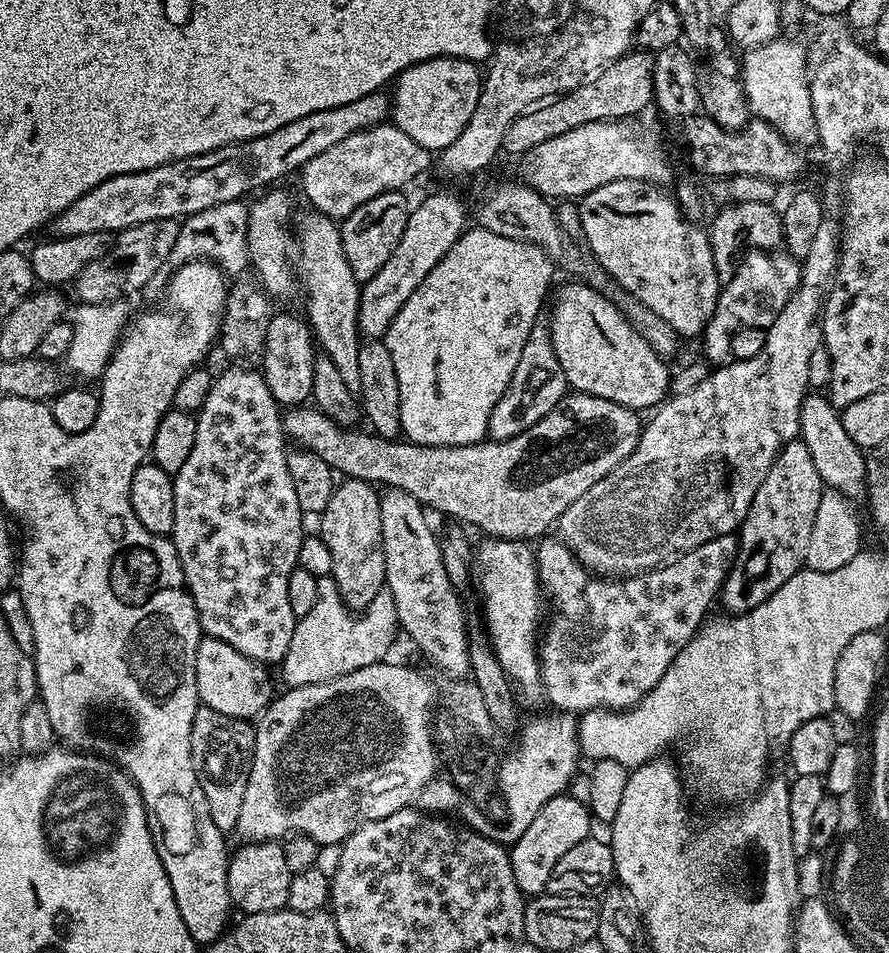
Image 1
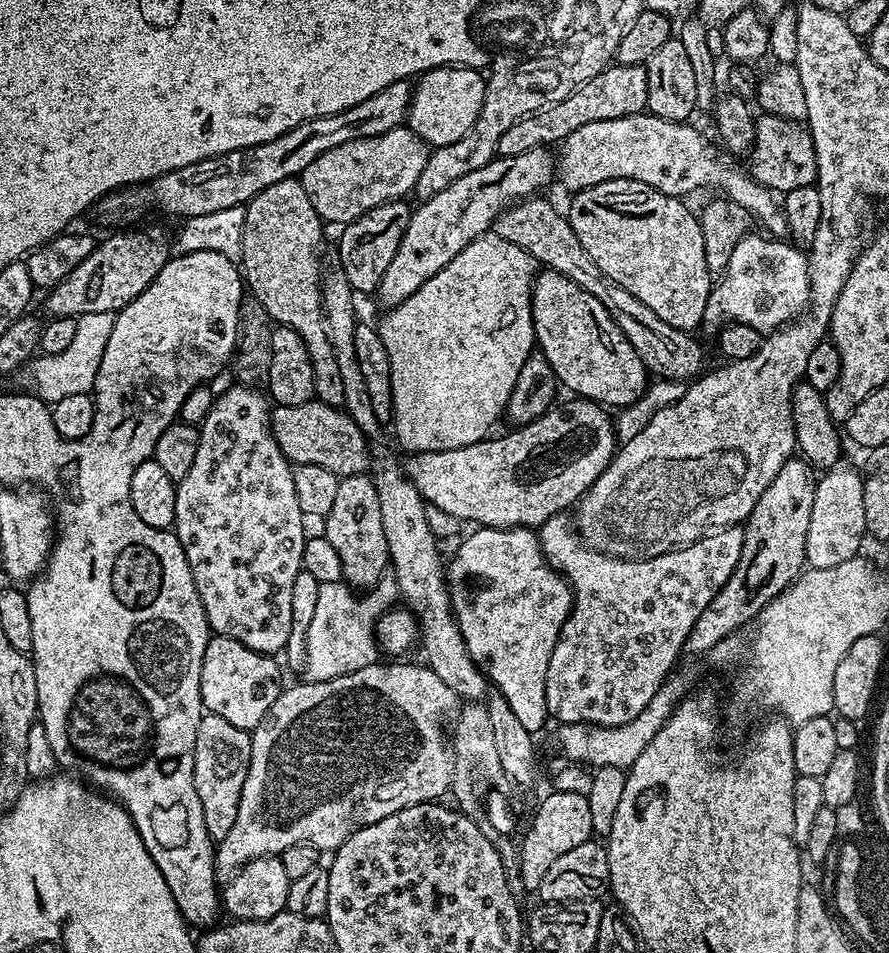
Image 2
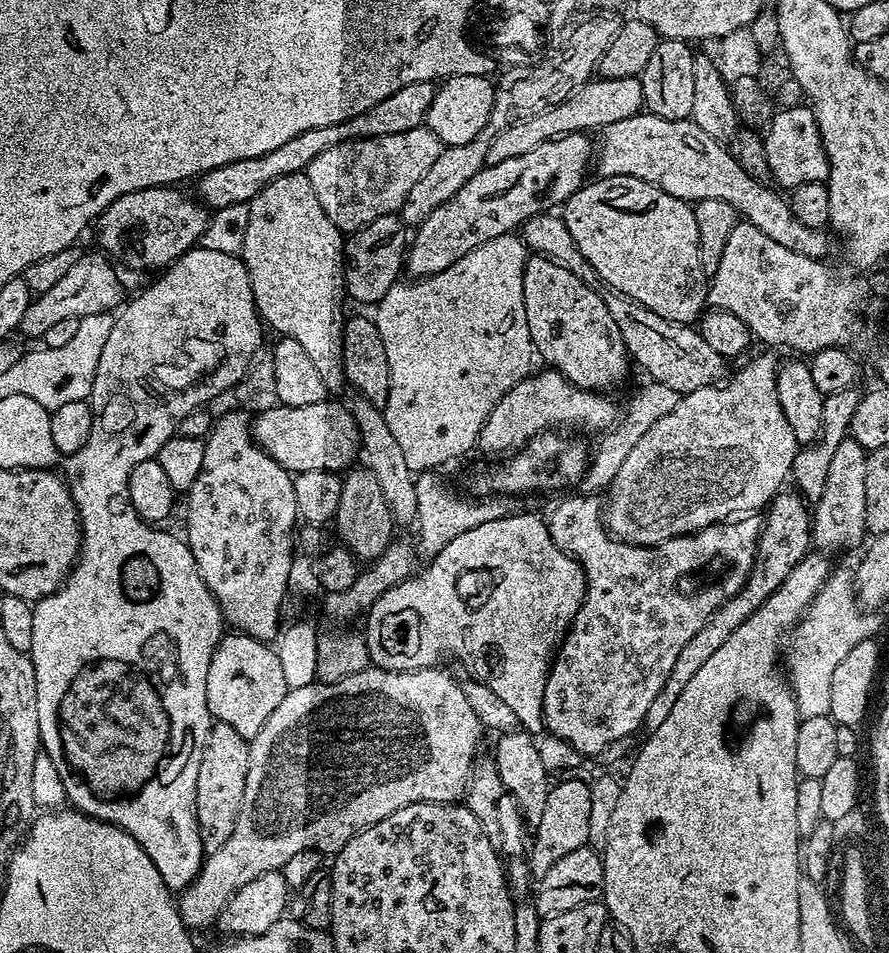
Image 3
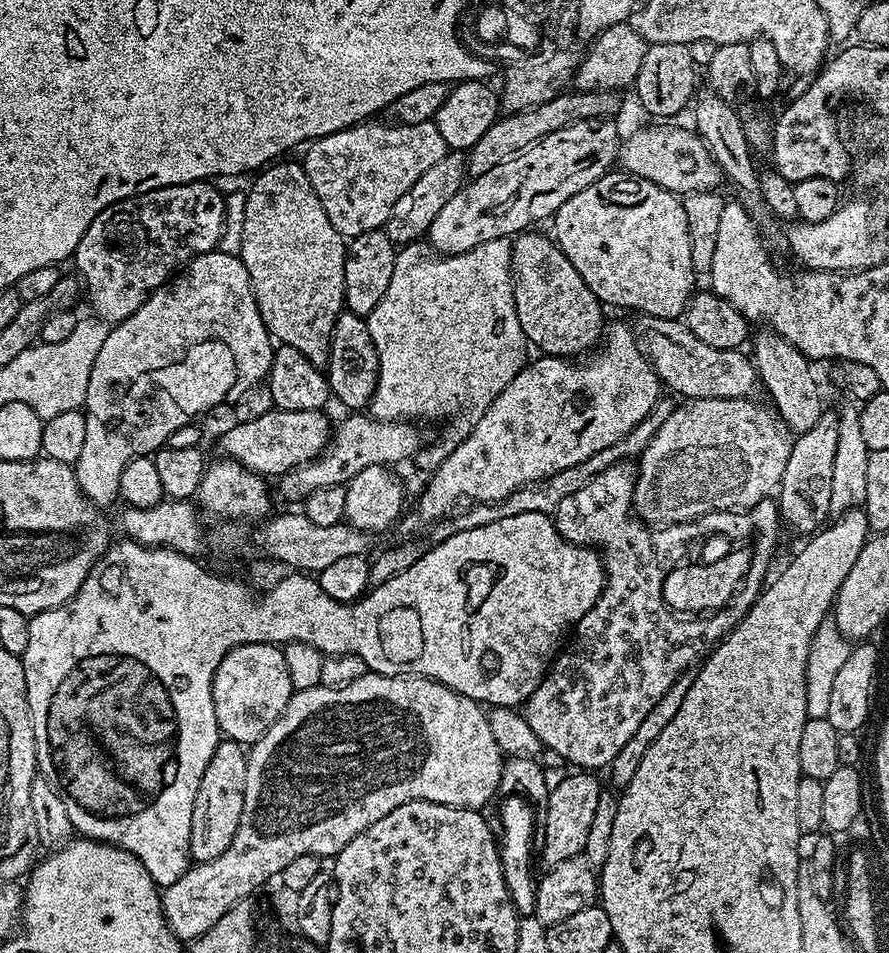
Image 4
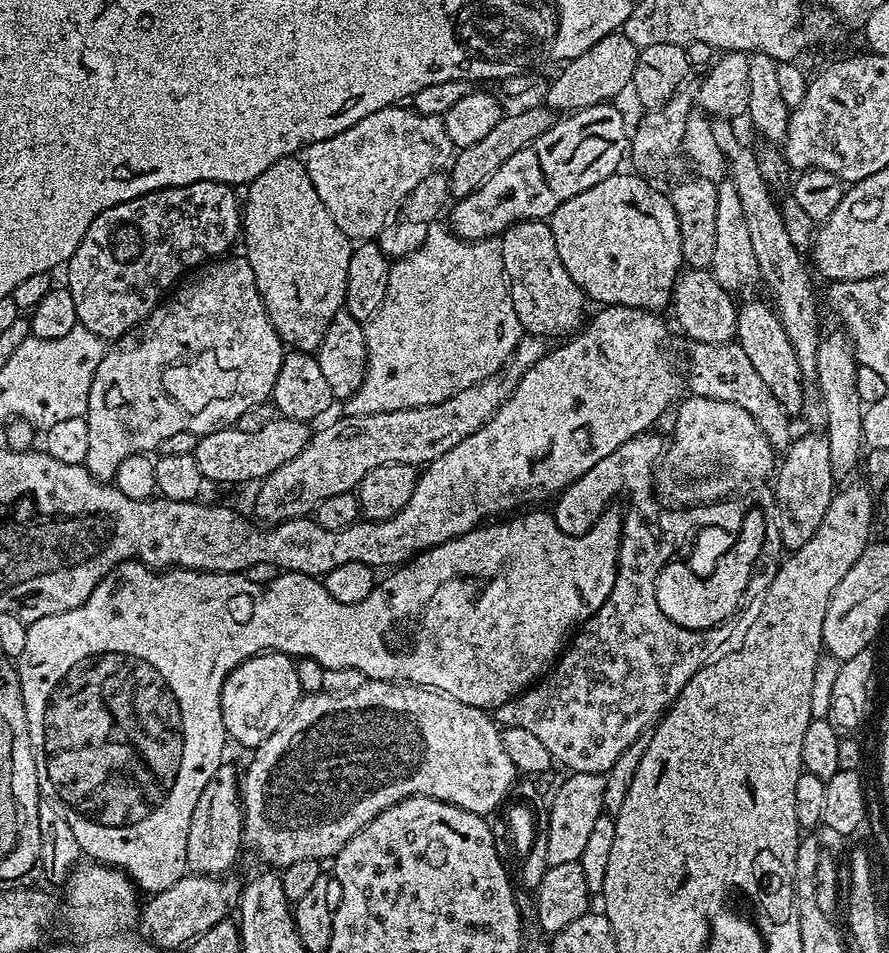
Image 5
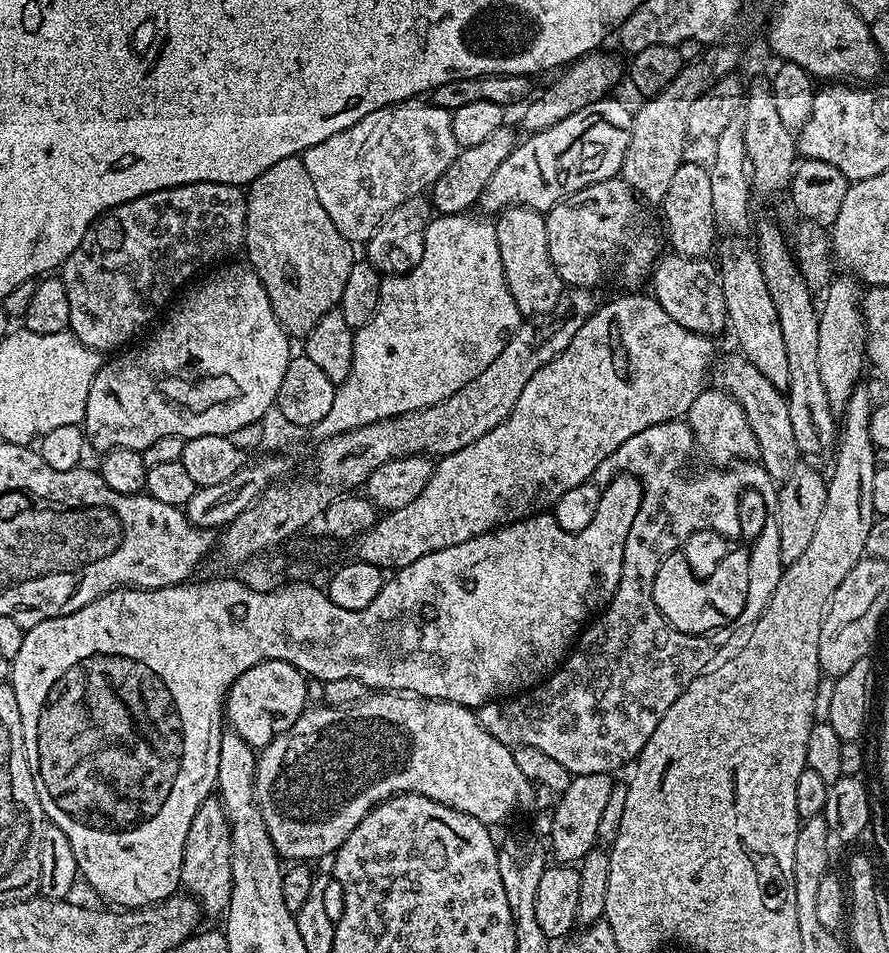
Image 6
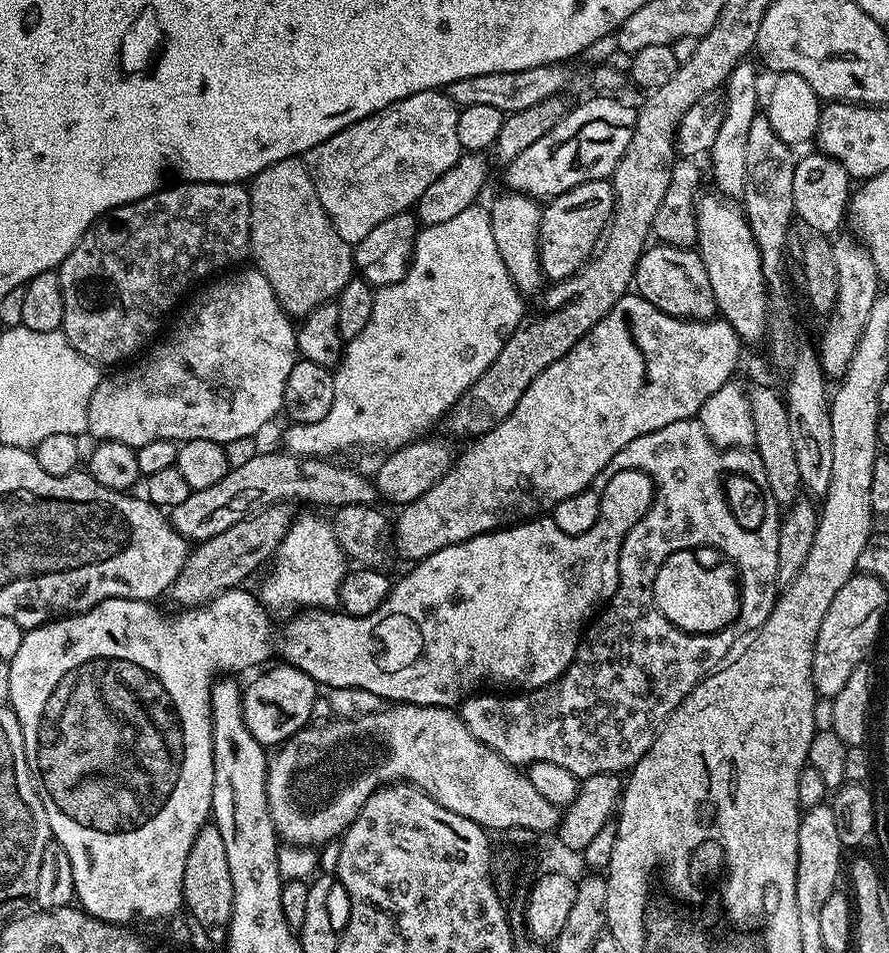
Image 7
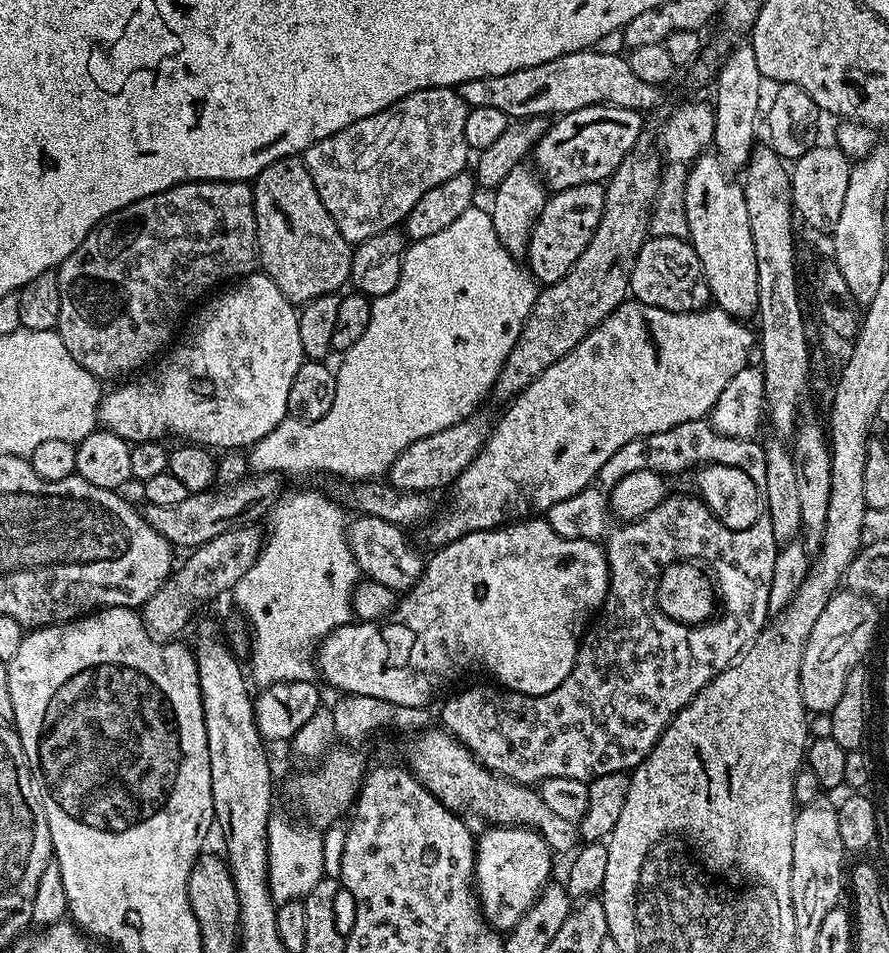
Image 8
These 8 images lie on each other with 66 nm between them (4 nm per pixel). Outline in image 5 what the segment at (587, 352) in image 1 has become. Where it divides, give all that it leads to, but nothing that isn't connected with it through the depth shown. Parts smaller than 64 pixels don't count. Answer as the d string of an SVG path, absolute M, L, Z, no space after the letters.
M520 220L511 224L499 241L504 279L508 282L508 293L521 329L541 338L571 337L585 323L586 297L574 278L566 274L562 258L558 258L558 246L554 246L551 223L544 220Z

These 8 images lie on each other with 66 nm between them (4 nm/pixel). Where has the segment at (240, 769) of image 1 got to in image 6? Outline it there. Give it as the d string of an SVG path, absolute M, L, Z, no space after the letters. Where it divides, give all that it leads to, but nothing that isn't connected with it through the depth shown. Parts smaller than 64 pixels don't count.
M219 795L204 800L198 814L194 814L194 822L190 822L190 834L186 834L186 846L182 850L180 883L200 901L207 915L227 913L232 897L232 839L230 822Z

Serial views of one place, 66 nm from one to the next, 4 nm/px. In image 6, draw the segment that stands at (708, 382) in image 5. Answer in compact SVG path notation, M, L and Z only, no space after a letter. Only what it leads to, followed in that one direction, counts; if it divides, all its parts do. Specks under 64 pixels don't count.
M742 354L735 355L721 355L715 361L710 372L711 383L740 403L750 422L750 430L754 430L754 438L758 442L758 463L764 467L766 474L770 474L772 480L783 482L790 478L794 466L802 458L795 442L793 423L790 422L788 397L781 389L772 385L770 378L765 378L759 372L758 366L751 364Z

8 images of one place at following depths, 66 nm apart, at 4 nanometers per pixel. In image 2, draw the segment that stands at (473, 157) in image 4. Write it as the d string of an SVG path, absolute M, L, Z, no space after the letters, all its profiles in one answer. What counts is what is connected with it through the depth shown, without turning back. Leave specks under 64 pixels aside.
M617 64L602 69L597 76L590 78L574 94L562 102L524 116L502 138L498 138L497 157L517 156L529 152L532 148L556 146L565 140L574 130L586 126L586 122L606 122L610 118L639 116L648 106L648 70L643 64Z

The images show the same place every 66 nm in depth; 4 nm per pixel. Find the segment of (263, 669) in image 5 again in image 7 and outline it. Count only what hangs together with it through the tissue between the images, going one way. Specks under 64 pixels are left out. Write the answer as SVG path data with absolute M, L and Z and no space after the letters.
M280 662L277 668L261 674L243 689L244 709L242 716L246 718L246 730L258 738L265 746L279 746L289 740L295 732L309 727L313 719L312 711L316 708L316 691L318 685L302 670L287 662Z

